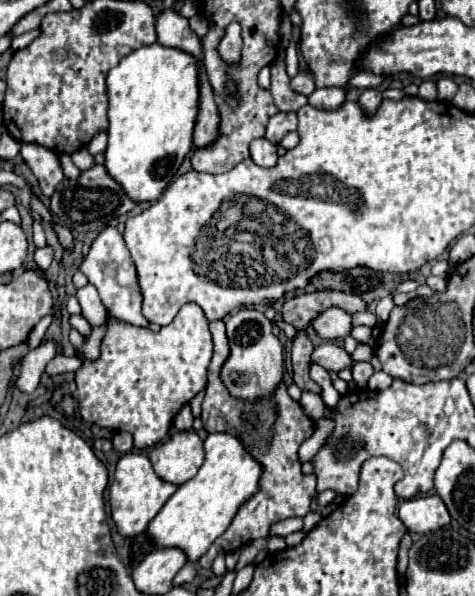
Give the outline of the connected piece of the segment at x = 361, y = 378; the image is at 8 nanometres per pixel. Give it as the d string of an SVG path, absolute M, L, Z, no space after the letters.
M355 363L353 365L353 379L359 387L367 385L367 379L373 375L373 367L369 363Z

